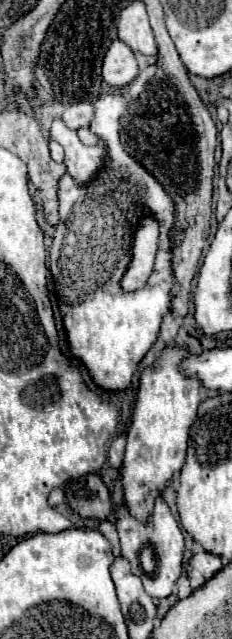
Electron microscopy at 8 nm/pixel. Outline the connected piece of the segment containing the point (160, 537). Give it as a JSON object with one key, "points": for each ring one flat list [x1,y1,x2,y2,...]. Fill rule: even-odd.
{"points":[[162,497,156,501,154,515,152,515,152,519,148,521,148,525,144,525,144,523,136,521,134,517,130,517,124,507,118,507,116,529,118,529,118,535,120,535,122,557,130,561,132,573,142,579,146,593,148,593,152,599,166,599,166,597,170,597,172,591,174,591,174,583,176,583,176,579,178,579,180,573,182,573,184,537,182,537,182,531,180,531,176,519,172,517,168,505,162,501],[148,545,154,549,154,557,156,557,156,571,154,571,152,575,148,575,148,573,142,569,142,565,140,565,140,551,142,551,144,547,148,547]]}

